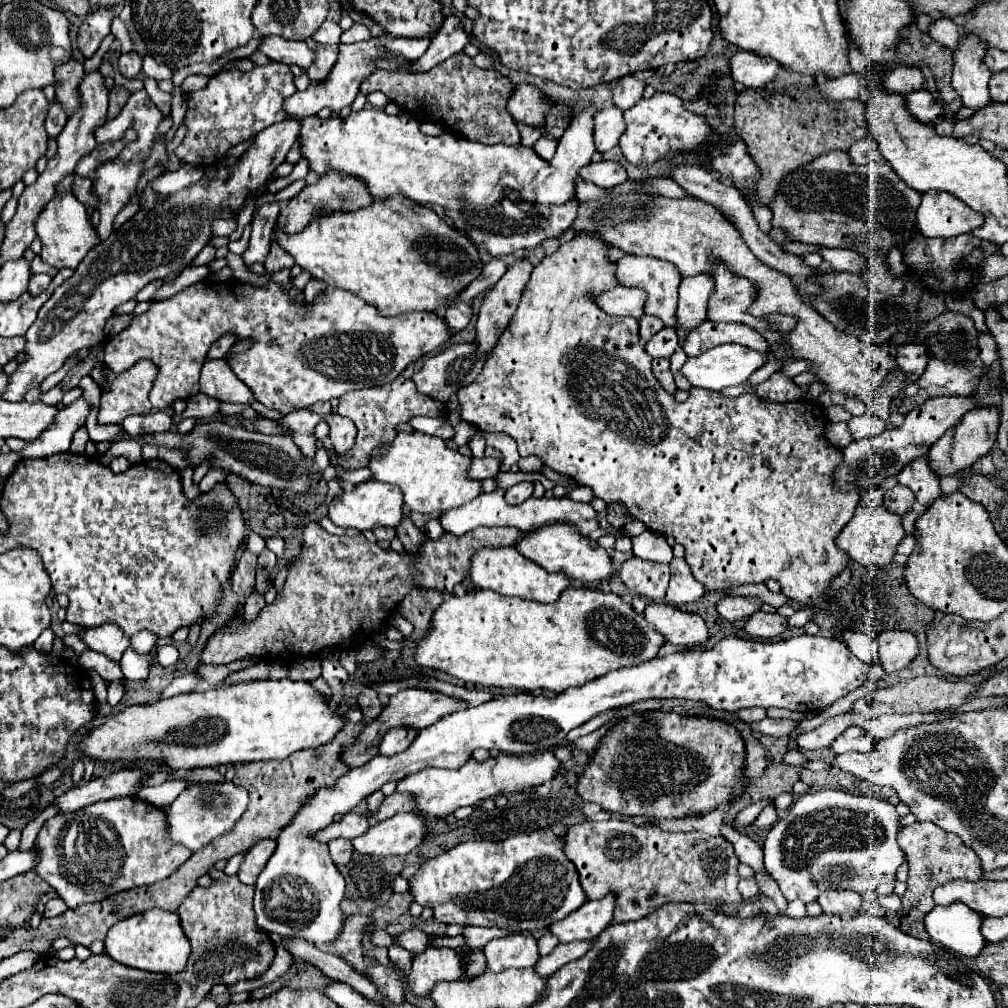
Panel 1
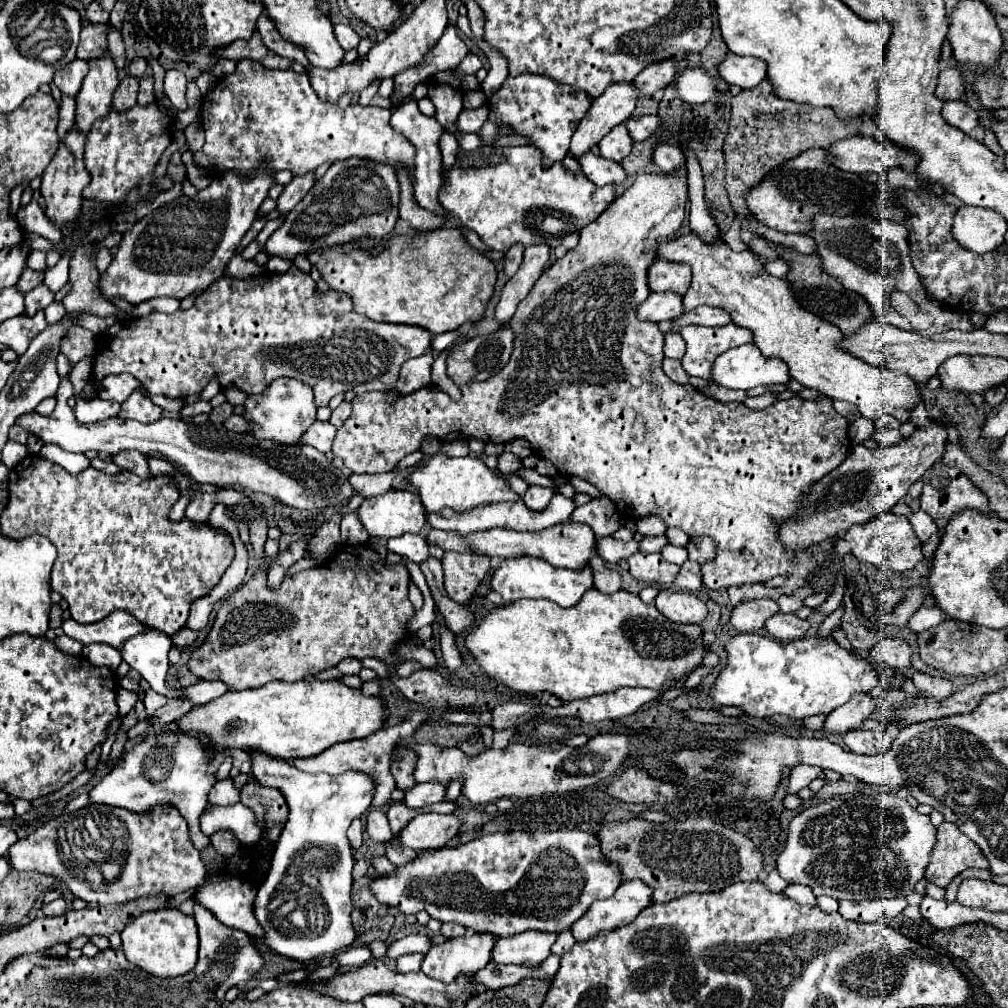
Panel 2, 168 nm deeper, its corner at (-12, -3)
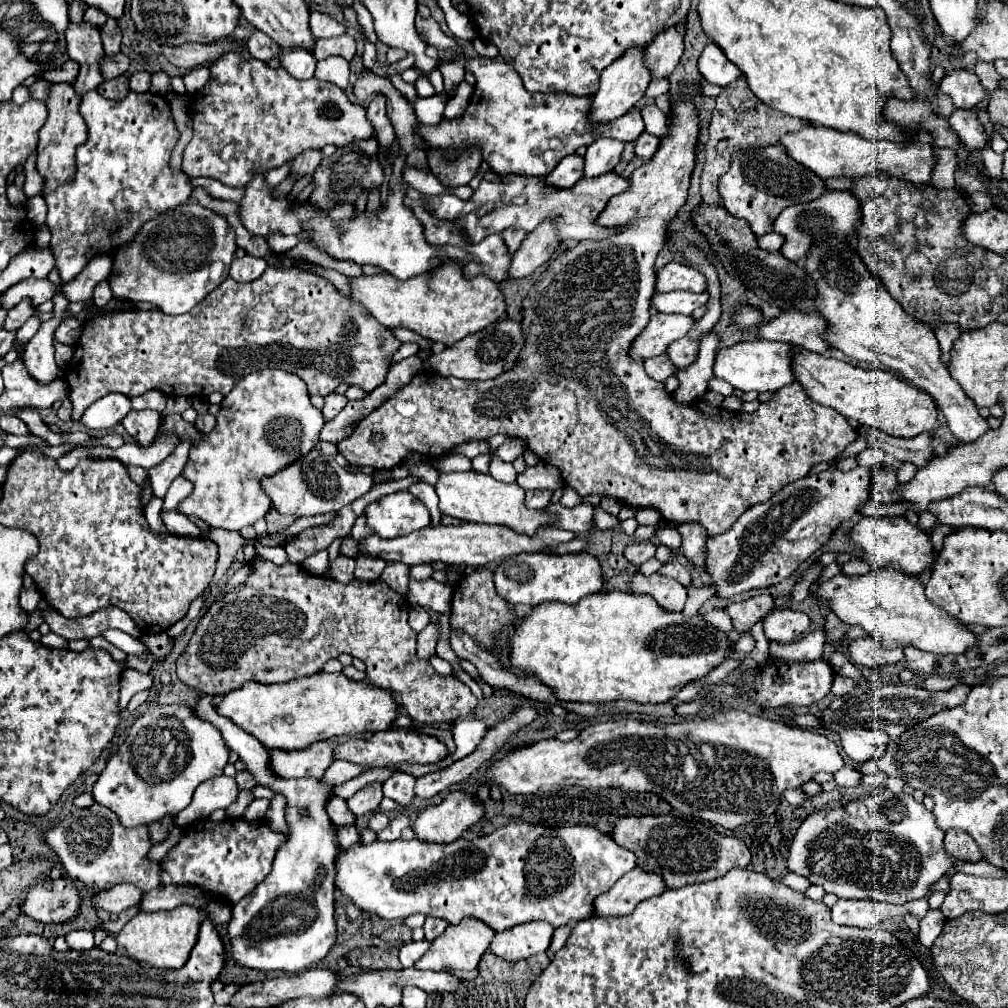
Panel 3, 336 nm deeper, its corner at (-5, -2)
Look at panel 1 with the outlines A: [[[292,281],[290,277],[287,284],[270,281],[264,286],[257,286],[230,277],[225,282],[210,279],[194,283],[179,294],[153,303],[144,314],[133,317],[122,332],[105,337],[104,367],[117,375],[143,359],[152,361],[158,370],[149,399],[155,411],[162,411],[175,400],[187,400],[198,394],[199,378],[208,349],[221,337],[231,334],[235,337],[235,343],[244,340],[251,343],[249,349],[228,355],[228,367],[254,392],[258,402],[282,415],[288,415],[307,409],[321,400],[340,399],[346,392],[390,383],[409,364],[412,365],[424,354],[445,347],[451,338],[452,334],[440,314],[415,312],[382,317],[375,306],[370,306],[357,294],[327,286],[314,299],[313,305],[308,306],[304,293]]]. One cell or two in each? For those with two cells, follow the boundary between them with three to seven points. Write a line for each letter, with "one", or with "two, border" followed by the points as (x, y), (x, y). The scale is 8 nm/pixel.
A: one

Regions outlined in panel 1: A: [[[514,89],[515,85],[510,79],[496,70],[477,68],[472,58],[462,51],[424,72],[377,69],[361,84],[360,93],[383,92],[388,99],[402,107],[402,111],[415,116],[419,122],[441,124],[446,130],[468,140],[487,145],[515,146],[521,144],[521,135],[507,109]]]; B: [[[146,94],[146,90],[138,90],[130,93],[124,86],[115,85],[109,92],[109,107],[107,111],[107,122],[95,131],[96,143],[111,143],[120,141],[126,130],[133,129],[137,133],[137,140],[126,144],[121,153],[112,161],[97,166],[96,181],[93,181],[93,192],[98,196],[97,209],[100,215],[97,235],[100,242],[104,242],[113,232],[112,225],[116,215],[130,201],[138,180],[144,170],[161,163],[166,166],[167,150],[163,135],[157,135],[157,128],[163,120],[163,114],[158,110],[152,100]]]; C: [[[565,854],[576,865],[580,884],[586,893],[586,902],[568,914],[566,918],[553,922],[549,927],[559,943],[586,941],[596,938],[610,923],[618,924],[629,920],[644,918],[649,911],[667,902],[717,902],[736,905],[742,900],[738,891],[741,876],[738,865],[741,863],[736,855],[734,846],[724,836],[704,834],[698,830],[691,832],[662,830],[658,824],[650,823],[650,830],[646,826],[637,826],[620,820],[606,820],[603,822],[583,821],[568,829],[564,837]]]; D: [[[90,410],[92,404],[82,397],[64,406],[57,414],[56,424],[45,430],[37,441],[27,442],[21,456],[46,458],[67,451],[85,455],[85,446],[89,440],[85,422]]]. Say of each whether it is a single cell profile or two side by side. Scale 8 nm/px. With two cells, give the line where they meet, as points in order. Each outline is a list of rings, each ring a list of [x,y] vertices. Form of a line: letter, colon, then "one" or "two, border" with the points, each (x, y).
A: one
B: two, border (131, 94), (117, 116), (107, 120)
C: two, border (587, 899), (602, 897), (609, 891), (612, 891), (616, 897), (611, 922)
D: two, border (84, 425), (81, 425), (71, 436), (68, 450)

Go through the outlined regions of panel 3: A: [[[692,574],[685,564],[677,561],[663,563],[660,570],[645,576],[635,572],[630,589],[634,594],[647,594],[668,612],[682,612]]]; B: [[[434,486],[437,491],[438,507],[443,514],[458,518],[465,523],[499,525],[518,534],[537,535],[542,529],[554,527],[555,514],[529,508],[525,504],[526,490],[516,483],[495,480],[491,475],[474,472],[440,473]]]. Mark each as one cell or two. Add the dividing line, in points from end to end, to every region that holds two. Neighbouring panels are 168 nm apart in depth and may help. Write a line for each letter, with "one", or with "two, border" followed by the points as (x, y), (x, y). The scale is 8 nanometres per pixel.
A: two, border (657, 572), (676, 579), (686, 589)
B: one

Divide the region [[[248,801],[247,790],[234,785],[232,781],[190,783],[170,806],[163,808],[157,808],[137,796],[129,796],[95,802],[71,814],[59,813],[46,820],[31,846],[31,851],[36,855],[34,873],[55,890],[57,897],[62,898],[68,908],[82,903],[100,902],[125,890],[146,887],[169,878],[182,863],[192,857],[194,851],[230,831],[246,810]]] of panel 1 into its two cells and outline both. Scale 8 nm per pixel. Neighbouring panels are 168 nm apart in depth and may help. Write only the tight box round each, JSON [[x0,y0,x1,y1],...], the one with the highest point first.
[[163,783,249,853],[31,796,192,908]]

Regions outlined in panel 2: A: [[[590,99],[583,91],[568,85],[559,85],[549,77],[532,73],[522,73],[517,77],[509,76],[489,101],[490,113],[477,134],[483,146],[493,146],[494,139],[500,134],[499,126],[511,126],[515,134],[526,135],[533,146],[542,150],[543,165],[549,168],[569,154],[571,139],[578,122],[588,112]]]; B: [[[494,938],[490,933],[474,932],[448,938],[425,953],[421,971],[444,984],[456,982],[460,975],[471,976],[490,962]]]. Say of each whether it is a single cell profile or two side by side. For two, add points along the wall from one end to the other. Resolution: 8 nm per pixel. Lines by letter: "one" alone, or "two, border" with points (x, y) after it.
A: one
B: one

